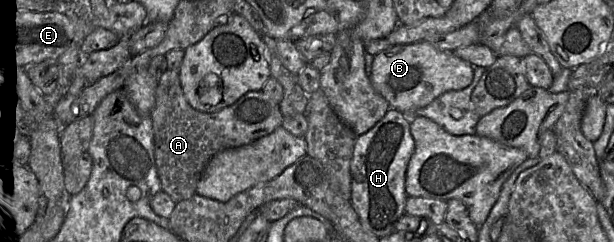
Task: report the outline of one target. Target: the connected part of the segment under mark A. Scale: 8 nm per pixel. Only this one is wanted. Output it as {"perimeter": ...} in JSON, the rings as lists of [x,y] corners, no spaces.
{"perimeter":[[[167,69],[158,78],[155,106],[150,114],[154,158],[162,190],[175,203],[196,194],[197,184],[211,158],[226,149],[250,144],[281,126],[284,116],[263,91],[251,91],[217,112],[201,112],[188,103],[177,72]]]}

